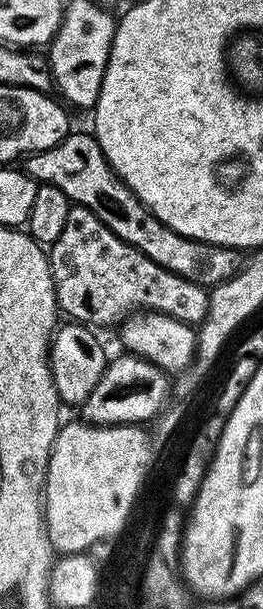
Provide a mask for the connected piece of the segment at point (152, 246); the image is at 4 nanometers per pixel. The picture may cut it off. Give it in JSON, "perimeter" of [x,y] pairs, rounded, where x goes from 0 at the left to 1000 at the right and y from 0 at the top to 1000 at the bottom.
{"perimeter":[[[274,215],[247,228],[232,228],[232,235],[217,235],[217,241],[122,251],[99,259],[95,282],[148,304],[232,307],[270,332],[354,346],[354,353],[369,353],[369,360],[384,360],[384,366],[422,374],[464,396],[658,452],[776,471],[806,471],[875,458],[916,440],[913,417],[897,411],[863,409],[852,402],[738,396],[601,363],[529,332],[513,317],[483,309],[483,302],[422,279],[376,230],[342,217]]]}

